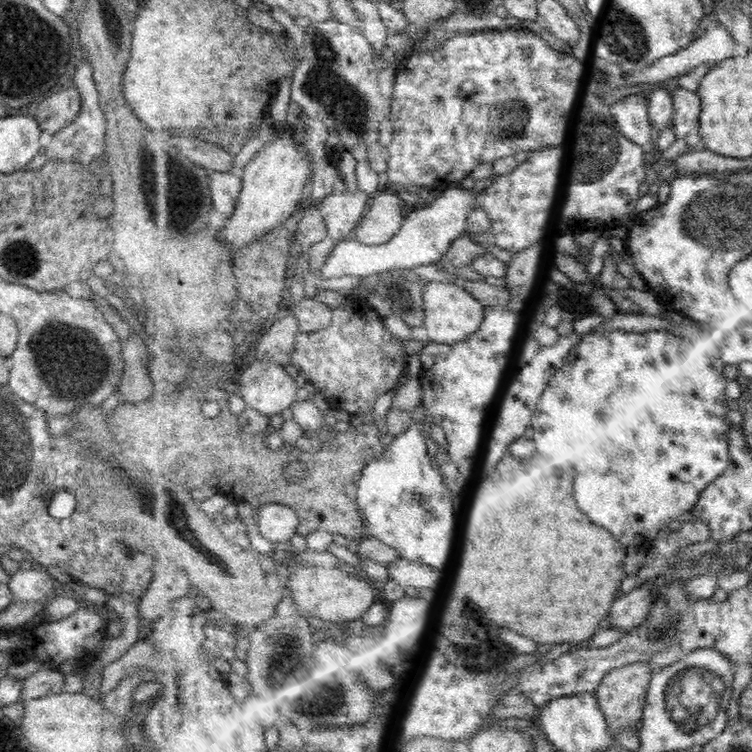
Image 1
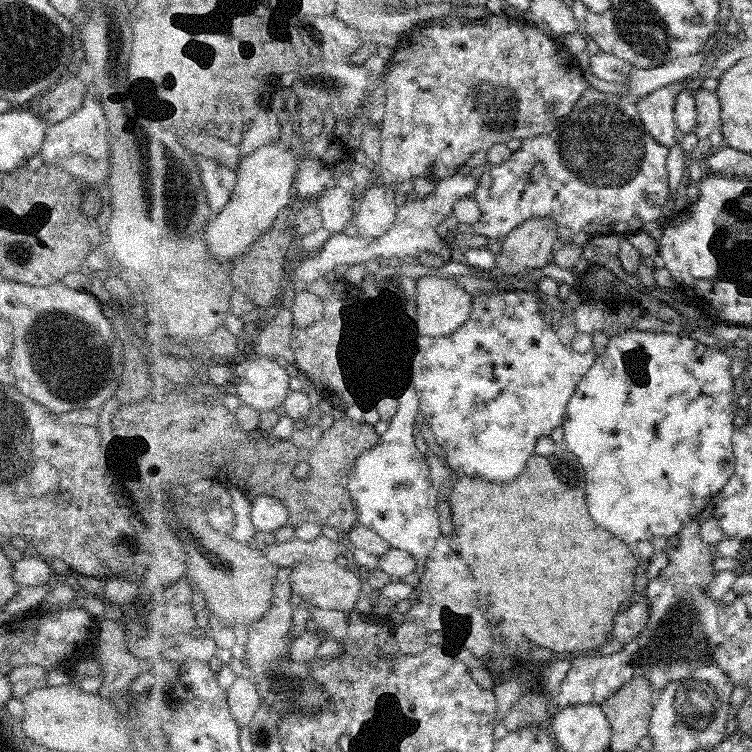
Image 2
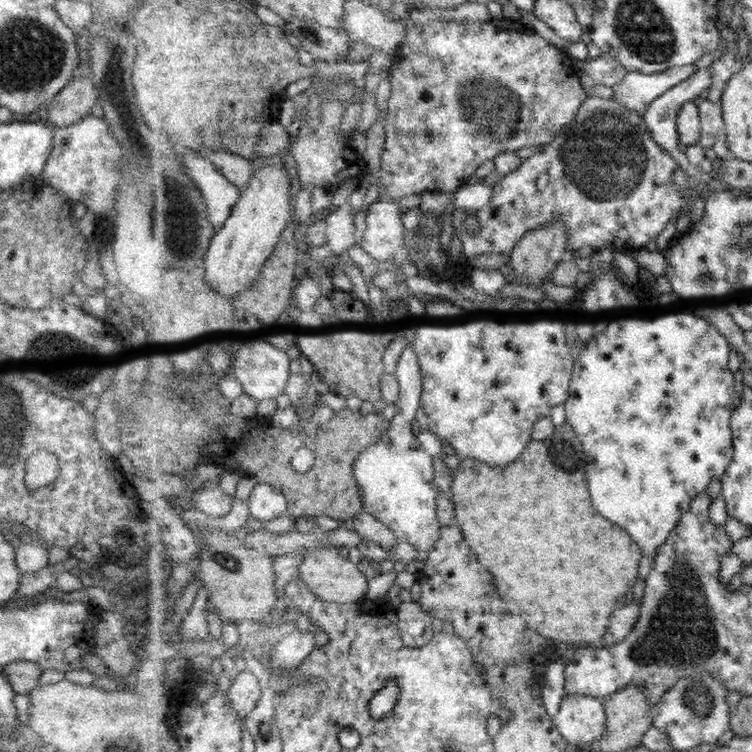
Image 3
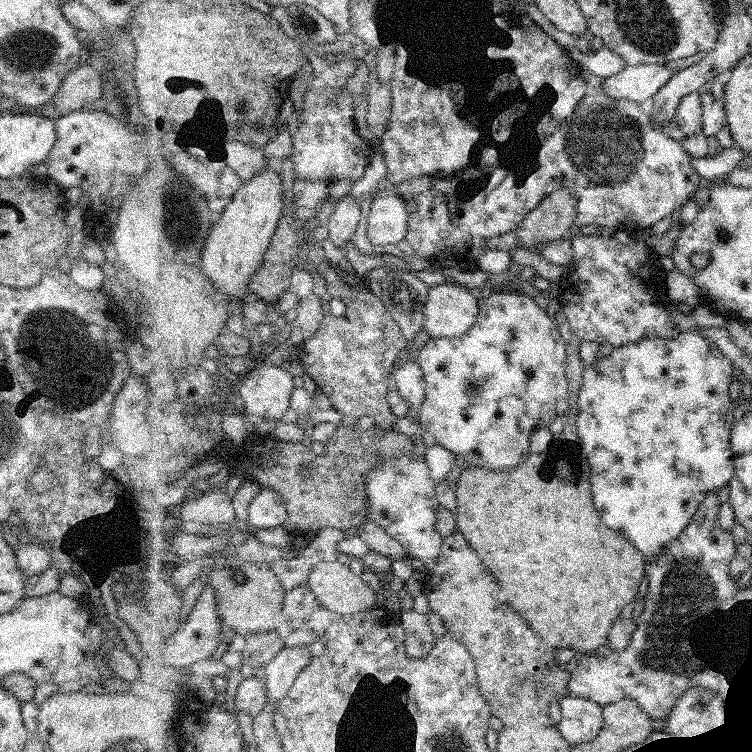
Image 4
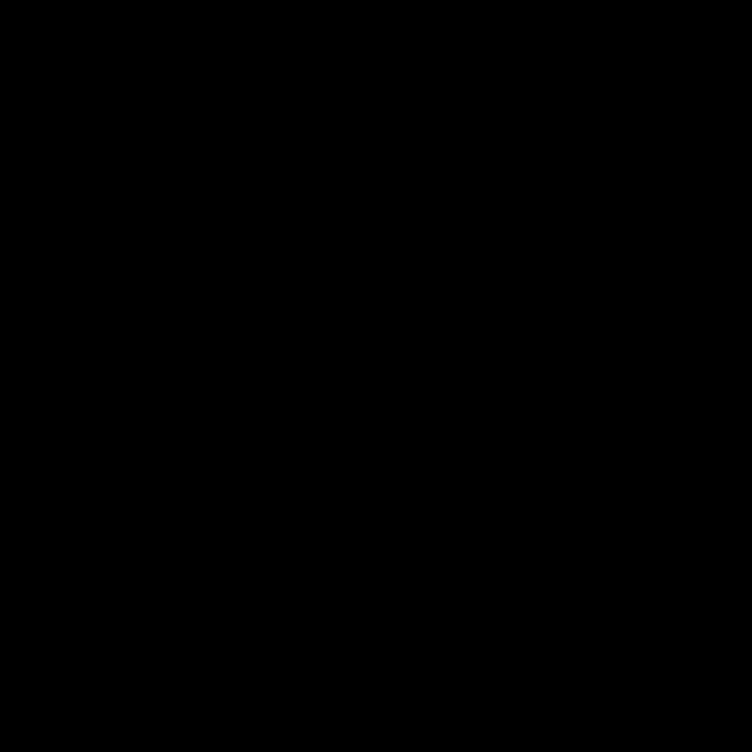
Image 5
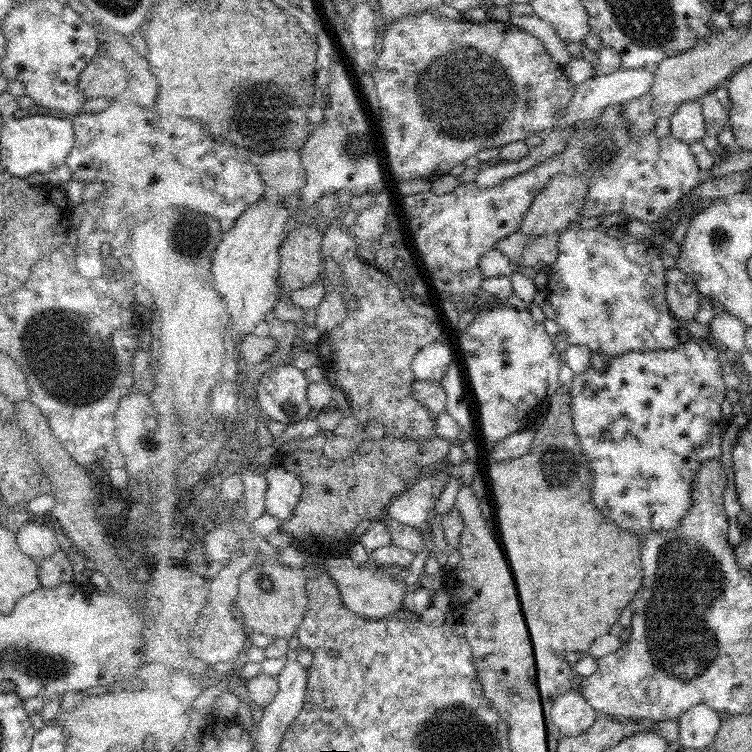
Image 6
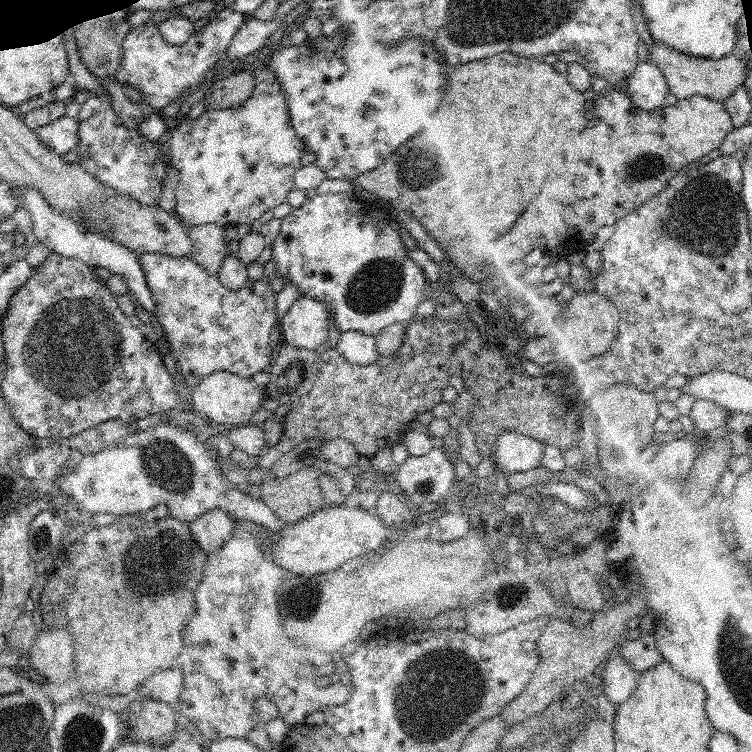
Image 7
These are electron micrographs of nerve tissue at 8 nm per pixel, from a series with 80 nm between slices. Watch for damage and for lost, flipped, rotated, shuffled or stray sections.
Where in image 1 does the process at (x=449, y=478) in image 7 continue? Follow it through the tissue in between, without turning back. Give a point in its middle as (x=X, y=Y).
(x=267, y=387)

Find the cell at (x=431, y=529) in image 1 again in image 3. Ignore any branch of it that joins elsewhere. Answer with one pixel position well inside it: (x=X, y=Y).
(x=397, y=476)

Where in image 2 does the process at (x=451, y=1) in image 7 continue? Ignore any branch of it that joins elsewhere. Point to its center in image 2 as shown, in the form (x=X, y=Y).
(x=686, y=629)

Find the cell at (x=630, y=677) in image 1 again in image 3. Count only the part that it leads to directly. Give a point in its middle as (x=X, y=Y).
(x=631, y=715)

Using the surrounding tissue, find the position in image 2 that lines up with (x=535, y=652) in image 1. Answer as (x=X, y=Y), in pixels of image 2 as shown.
(x=549, y=662)

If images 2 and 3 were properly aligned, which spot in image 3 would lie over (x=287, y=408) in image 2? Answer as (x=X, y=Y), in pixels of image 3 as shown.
(x=286, y=393)

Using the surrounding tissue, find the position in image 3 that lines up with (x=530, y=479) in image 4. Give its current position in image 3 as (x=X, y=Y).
(x=529, y=467)

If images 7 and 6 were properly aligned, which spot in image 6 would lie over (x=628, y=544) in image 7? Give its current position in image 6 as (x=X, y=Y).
(x=170, y=575)

